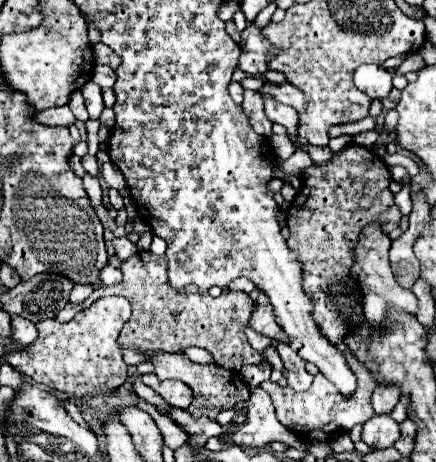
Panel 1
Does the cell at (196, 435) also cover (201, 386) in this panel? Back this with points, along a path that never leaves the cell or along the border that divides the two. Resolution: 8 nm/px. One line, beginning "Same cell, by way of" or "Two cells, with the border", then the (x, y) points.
Two cells, with the border (187, 410), (194, 418), (210, 417), (211, 419), (216, 419)

